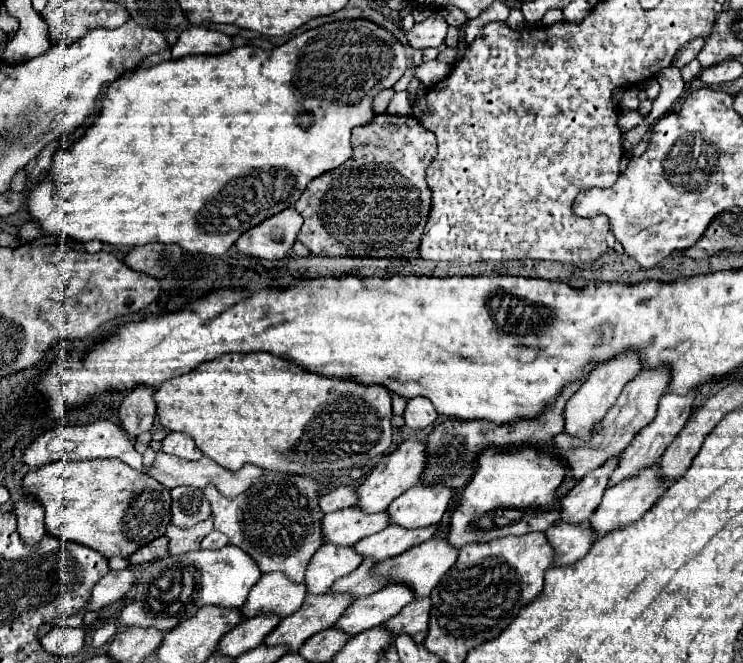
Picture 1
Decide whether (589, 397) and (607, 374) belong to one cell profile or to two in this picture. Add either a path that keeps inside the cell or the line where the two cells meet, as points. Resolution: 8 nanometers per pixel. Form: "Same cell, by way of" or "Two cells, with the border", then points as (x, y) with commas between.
Same cell, by way of (602, 387)

